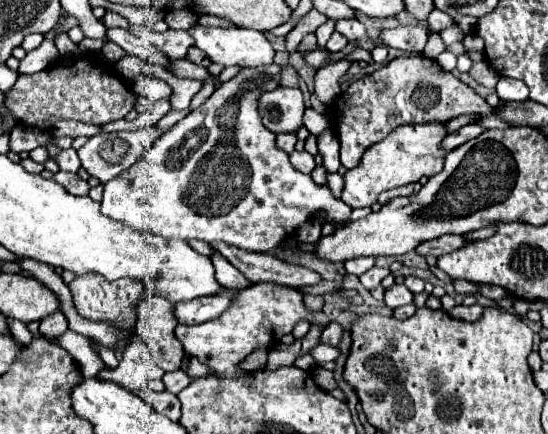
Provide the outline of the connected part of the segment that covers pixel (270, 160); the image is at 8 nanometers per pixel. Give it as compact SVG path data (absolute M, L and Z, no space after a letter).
M275 63L243 69L231 81L215 89L199 109L191 111L147 147L133 167L119 173L119 177L113 177L113 181L107 181L101 213L137 231L149 231L163 237L201 239L205 243L223 241L245 251L269 251L277 247L319 209L329 215L329 223L333 225L351 223L353 209L333 197L327 185L317 185L311 175L293 169L287 153L275 147L275 135L261 123L257 97L279 85L279 71L281 67Z

